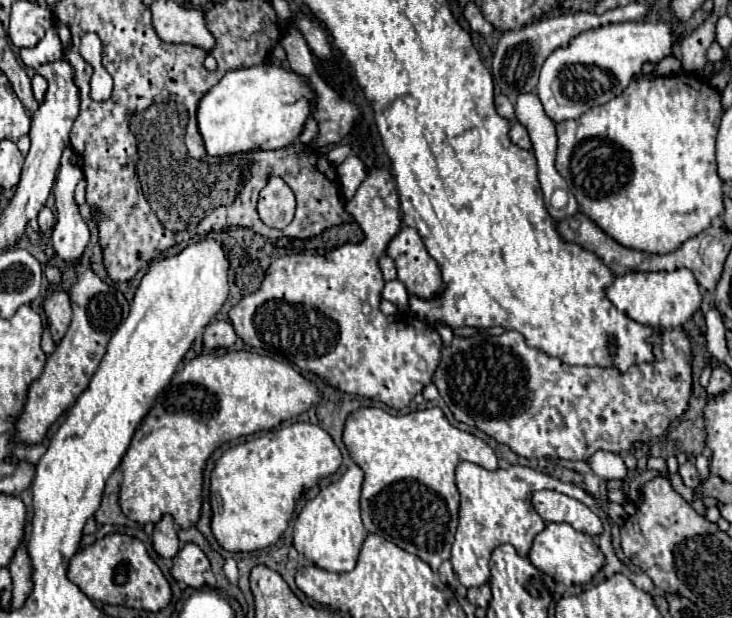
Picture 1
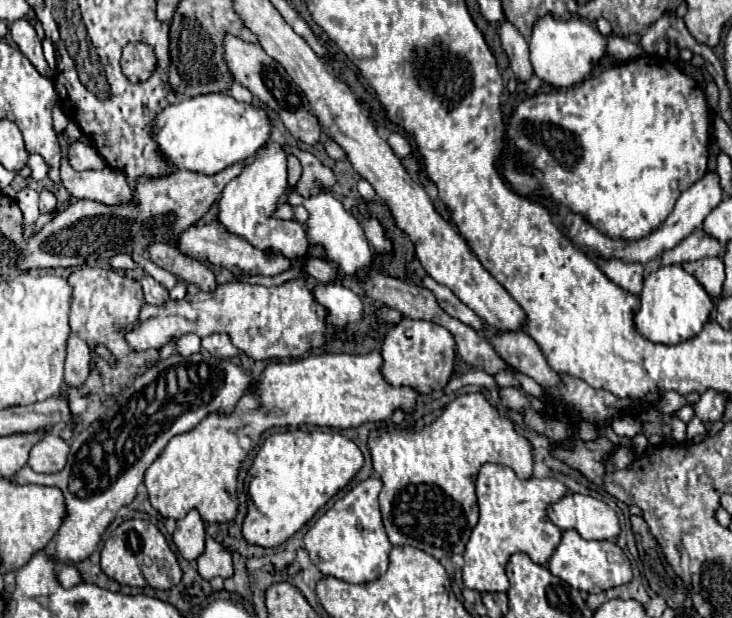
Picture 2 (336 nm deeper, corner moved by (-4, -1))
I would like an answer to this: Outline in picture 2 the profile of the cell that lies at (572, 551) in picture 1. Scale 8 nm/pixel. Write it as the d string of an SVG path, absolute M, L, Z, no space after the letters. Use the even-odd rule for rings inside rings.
M564 531L560 545L556 547L552 559L548 561L548 569L552 571L552 575L564 579L566 583L580 591L602 593L620 585L620 581L616 581L614 577L614 561L610 561L610 553L624 555L614 541L586 541L576 531Z

